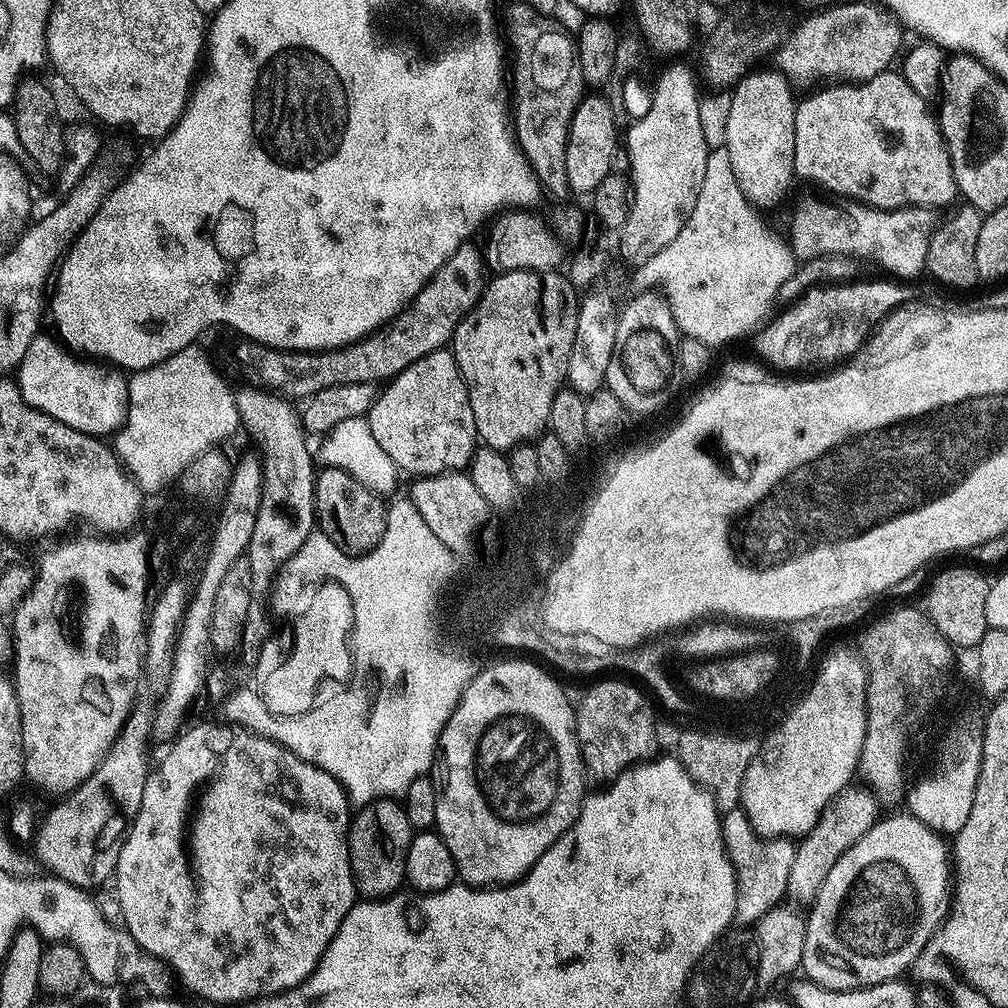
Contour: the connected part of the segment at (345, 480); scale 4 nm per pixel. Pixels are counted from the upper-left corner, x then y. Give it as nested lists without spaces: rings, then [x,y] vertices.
[[[321,467],[316,476],[316,496],[314,495],[314,516],[318,521],[319,531],[327,534],[341,551],[349,557],[365,556],[373,552],[386,534],[388,509],[385,501],[372,492],[362,482],[358,482],[346,470],[341,468]]]

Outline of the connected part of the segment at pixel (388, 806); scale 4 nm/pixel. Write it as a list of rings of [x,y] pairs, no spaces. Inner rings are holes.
[[[392,798],[371,800],[357,812],[360,813],[351,817],[348,826],[348,853],[357,893],[364,898],[387,898],[399,893],[400,883],[406,880],[406,854],[414,835],[403,803]]]

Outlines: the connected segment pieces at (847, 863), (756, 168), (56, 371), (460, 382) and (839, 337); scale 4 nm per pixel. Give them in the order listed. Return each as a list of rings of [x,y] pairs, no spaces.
[[[911,814],[903,815],[888,817],[885,815],[883,818],[877,819],[876,825],[870,830],[866,830],[866,834],[862,834],[862,838],[858,838],[858,842],[854,842],[854,846],[850,846],[850,850],[846,850],[846,854],[842,854],[842,858],[838,858],[838,862],[834,862],[830,874],[826,874],[826,882],[822,882],[815,900],[811,901],[812,913],[807,913],[806,916],[806,946],[802,950],[802,972],[812,983],[835,992],[853,992],[855,988],[872,988],[875,984],[903,977],[905,975],[903,972],[908,967],[911,969],[916,960],[922,956],[928,939],[944,923],[944,918],[950,911],[949,845],[941,833],[927,828]]]
[[[753,70],[741,78],[731,89],[730,116],[726,125],[726,147],[730,154],[730,163],[734,175],[741,187],[742,194],[757,209],[772,208],[788,192],[796,176],[794,166],[794,118],[796,117],[797,97],[792,97],[793,85],[787,76],[779,70],[759,72]]]
[[[37,334],[30,342],[18,366],[18,383],[25,402],[88,436],[108,438],[119,432],[128,417],[128,381],[125,373],[112,366],[99,368],[96,365],[99,363],[77,358],[66,350],[63,343],[44,335]]]
[[[451,351],[431,352],[418,358],[418,362],[393,376],[383,388],[369,409],[366,419],[370,426],[370,434],[374,434],[378,446],[382,446],[386,454],[390,454],[401,473],[413,472],[413,477],[423,478],[445,472],[458,472],[471,465],[478,447],[474,410],[470,410],[468,387]]]
[[[889,281],[848,282],[809,288],[780,316],[774,316],[759,331],[761,334],[754,344],[760,354],[759,359],[772,368],[800,370],[810,366],[826,366],[855,351],[857,353],[871,332],[890,312],[913,301],[908,287]]]

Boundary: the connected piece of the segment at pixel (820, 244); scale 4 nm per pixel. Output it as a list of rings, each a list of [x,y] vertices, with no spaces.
[[[808,196],[792,216],[790,247],[797,261],[813,260],[815,256],[847,256],[860,260],[873,260],[881,264],[893,277],[916,276],[925,271],[928,263],[928,239],[934,224],[928,221],[923,207],[870,208],[866,204],[847,198],[815,200]]]

